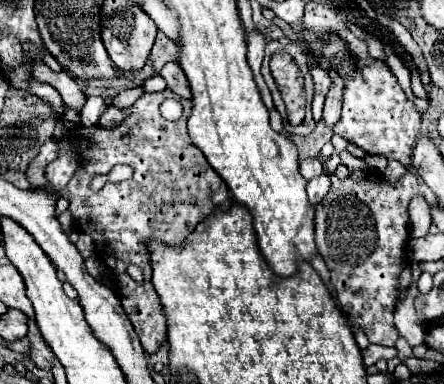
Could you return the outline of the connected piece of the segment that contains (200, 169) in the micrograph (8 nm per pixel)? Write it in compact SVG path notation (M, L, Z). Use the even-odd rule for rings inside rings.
M162 90L154 94L142 94L126 116L114 128L102 126L78 126L74 142L78 144L78 168L68 186L56 192L46 180L46 166L62 152L60 140L52 138L38 150L34 162L30 162L26 176L32 190L48 190L64 196L70 206L68 212L74 218L74 230L92 236L96 258L100 258L110 274L114 274L114 286L120 294L122 308L126 310L146 354L154 354L166 342L166 316L160 298L152 286L152 270L148 256L148 240L158 240L166 246L178 246L196 228L196 224L214 210L228 210L232 200L226 182L214 172L204 154L192 144L186 132L186 120L192 110L192 102ZM164 98L174 98L184 106L184 114L178 122L168 122L160 114ZM116 164L126 164L134 170L134 176L124 182L106 182L102 190L92 192L90 180L94 174L108 174ZM126 264L138 264L144 270L144 284L136 284L126 274Z

